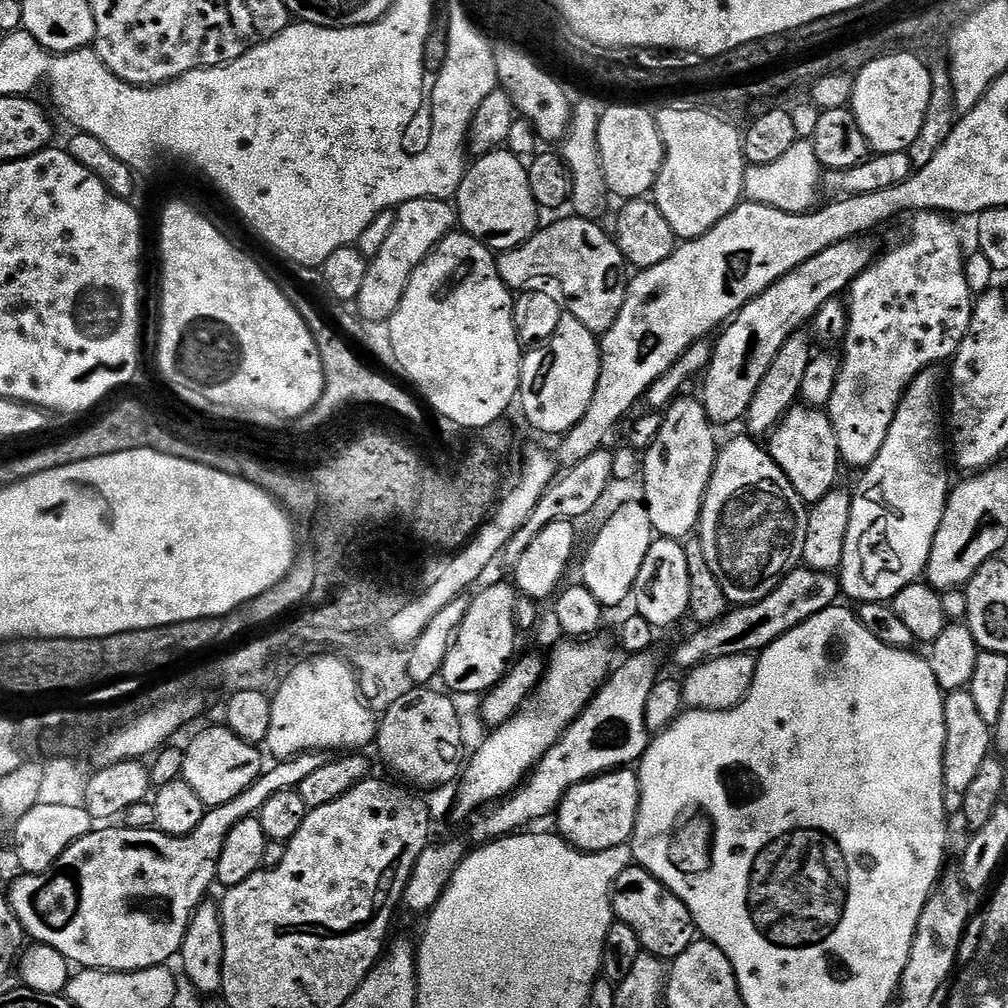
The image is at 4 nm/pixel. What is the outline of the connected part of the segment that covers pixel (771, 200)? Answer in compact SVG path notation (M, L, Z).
M797 139L796 144L790 146L790 150L786 150L786 154L782 154L782 158L777 158L774 162L766 162L765 164L748 164L745 167L744 196L751 203L770 206L783 212L798 212L801 214L811 212L818 204L816 195L820 192L820 174L822 174L822 167L815 156L815 146L811 139Z

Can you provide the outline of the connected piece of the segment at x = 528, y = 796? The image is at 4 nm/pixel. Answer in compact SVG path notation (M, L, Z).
M651 651L631 653L628 661L617 672L615 669L600 685L599 692L584 707L578 719L564 731L560 741L536 763L528 773L528 779L515 792L471 817L468 836L473 840L473 845L483 846L531 825L528 824L531 820L551 817L569 788L581 784L583 780L635 765L639 761L650 743L646 726L646 698L650 698L650 690L661 675L652 655Z

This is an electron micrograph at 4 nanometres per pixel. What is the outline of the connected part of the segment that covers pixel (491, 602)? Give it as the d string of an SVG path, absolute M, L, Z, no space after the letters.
M508 582L492 586L469 599L465 617L456 631L442 669L443 687L449 693L481 695L490 691L508 671L517 655L517 599L517 589Z

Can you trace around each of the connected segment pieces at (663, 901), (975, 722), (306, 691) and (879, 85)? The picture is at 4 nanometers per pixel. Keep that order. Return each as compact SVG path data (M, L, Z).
M630 866L618 874L612 887L612 911L617 921L636 932L643 951L653 952L665 962L681 956L698 936L690 910L654 874L639 866Z
M961 690L949 692L944 697L944 721L946 722L946 746L944 747L944 811L948 814L963 813L964 792L974 782L978 770L982 770L982 762L990 759L994 748L994 732L978 714L978 706L974 702L971 691Z
M320 656L300 664L280 684L271 697L270 734L266 752L277 761L289 760L303 752L364 750L375 741L378 720L360 692L353 665L336 656Z
M890 52L855 73L850 109L873 153L907 152L914 138L918 138L918 130L922 130L922 122L926 118L926 106L930 106L932 89L931 67L920 59L915 52Z

